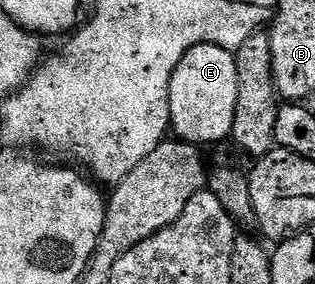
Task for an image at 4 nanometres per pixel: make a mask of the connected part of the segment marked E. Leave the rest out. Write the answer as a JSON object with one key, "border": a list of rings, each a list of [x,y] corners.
{"border":[[[200,44],[180,60],[170,85],[170,125],[175,139],[191,144],[222,142],[234,132],[240,100],[238,59],[219,46]]]}

